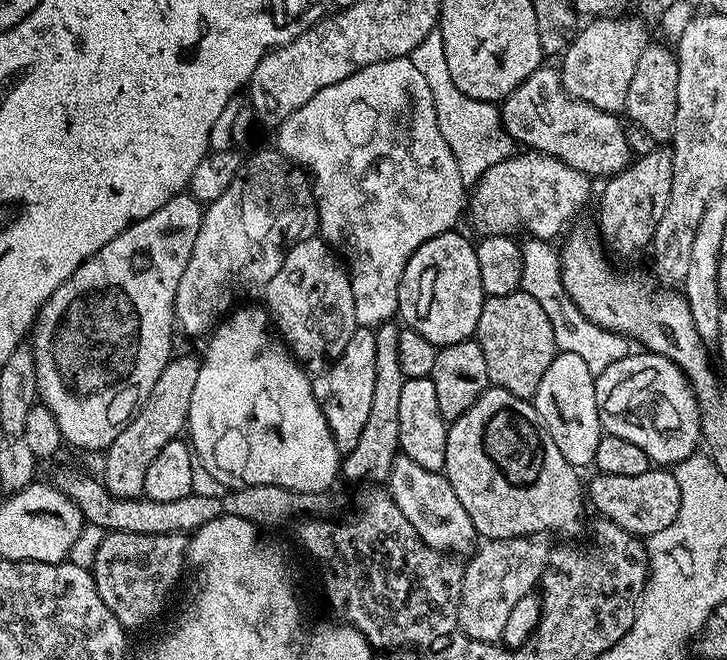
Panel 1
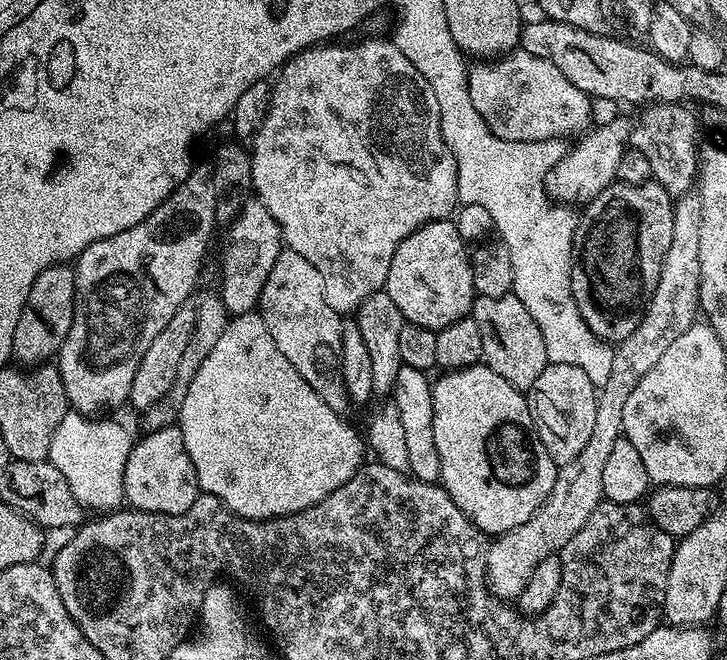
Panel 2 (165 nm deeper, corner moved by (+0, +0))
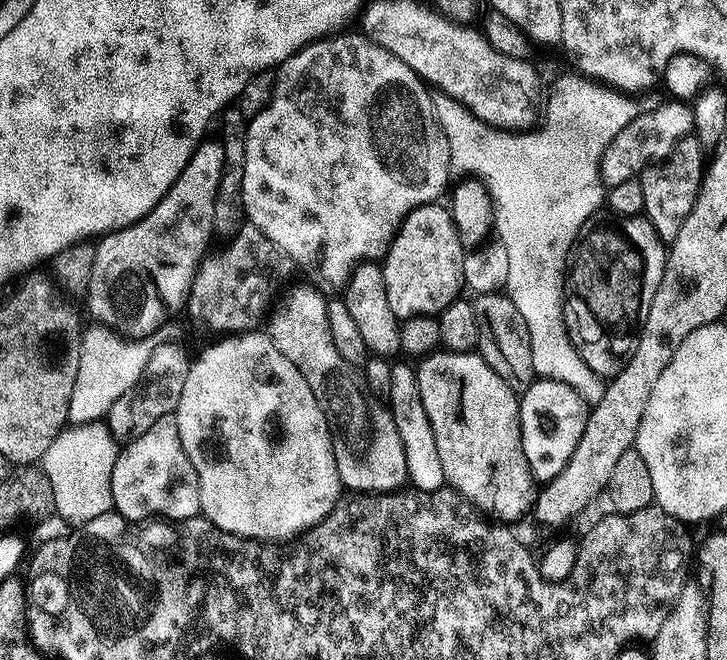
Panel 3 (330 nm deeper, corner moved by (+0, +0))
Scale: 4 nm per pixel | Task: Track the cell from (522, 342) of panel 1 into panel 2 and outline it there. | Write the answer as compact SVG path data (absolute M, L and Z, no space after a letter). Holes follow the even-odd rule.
M514 294L498 298L476 296L470 315L474 322L478 322L478 330L482 333L483 363L494 370L498 378L506 378L510 386L521 390L532 388L534 382L538 382L538 374L548 368L550 361L538 326L534 318L530 318L526 306L522 306Z

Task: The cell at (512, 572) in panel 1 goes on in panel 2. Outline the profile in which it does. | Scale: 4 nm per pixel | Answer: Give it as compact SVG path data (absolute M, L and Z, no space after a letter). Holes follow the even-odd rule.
M699 195L679 197L675 201L673 214L674 234L670 234L670 250L666 250L658 282L648 297L648 304L634 334L615 345L610 362L610 378L606 378L602 391L596 397L594 430L590 433L590 442L582 446L582 454L578 454L578 458L557 471L554 490L550 490L544 505L529 520L522 522L522 526L499 533L488 545L488 589L499 600L515 601L538 564L547 556L559 554L566 542L570 542L570 538L574 538L574 534L586 526L590 514L594 514L594 506L598 506L602 499L602 470L606 458L614 442L622 438L622 410L626 410L626 398L630 398L634 386L638 386L638 382L642 382L642 378L654 370L658 358L662 358L662 354L670 350L671 344L682 338L682 334L686 334L686 330L690 330L701 315L698 245L702 206Z

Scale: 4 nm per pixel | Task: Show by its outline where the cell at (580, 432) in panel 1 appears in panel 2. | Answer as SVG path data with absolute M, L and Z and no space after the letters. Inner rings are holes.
M549 363L548 368L538 374L538 382L527 389L526 399L536 439L556 465L563 466L578 458L578 454L582 454L582 446L590 442L597 395L598 389L582 370L578 370L578 366L565 364Z

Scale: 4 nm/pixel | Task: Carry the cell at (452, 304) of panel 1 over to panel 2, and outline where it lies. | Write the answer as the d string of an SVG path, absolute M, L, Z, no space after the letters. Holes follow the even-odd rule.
M451 219L432 220L405 238L394 250L394 258L390 258L390 270L384 288L390 298L394 298L394 306L402 310L405 321L410 324L439 330L450 326L450 322L458 322L463 316L469 315L476 287L472 277L470 248L459 236L455 223Z

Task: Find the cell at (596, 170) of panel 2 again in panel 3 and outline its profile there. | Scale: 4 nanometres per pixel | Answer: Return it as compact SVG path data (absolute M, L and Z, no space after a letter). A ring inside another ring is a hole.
M684 102L669 103L646 113L645 116L637 115L631 124L622 129L618 138L614 138L600 163L602 179L608 188L618 186L618 182L639 177L649 166L666 161L683 140L693 135L696 122L691 107Z

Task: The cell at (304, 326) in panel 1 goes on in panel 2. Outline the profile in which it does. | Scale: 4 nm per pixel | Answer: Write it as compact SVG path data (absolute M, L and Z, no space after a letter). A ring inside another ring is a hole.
M282 250L278 254L278 258L274 262L274 266L270 270L270 274L266 278L266 286L262 286L262 294L260 295L260 303L258 305L258 314L262 318L262 322L266 322L266 330L270 330L270 338L274 338L274 346L278 346L278 350L282 350L282 354L286 354L286 358L290 361L290 366L294 366L294 370L298 370L298 374L302 374L302 378L306 378L306 382L314 390L314 394L318 398L322 398L322 402L326 406L330 406L333 412L341 414L347 413L350 408L348 392L344 389L344 381L340 379L340 351L342 350L342 316L341 313L330 310L330 306L326 303L326 294L322 290L322 278L318 274L318 270L314 270L314 266L310 266L310 262L306 262L306 258L302 258L302 254L291 250Z

